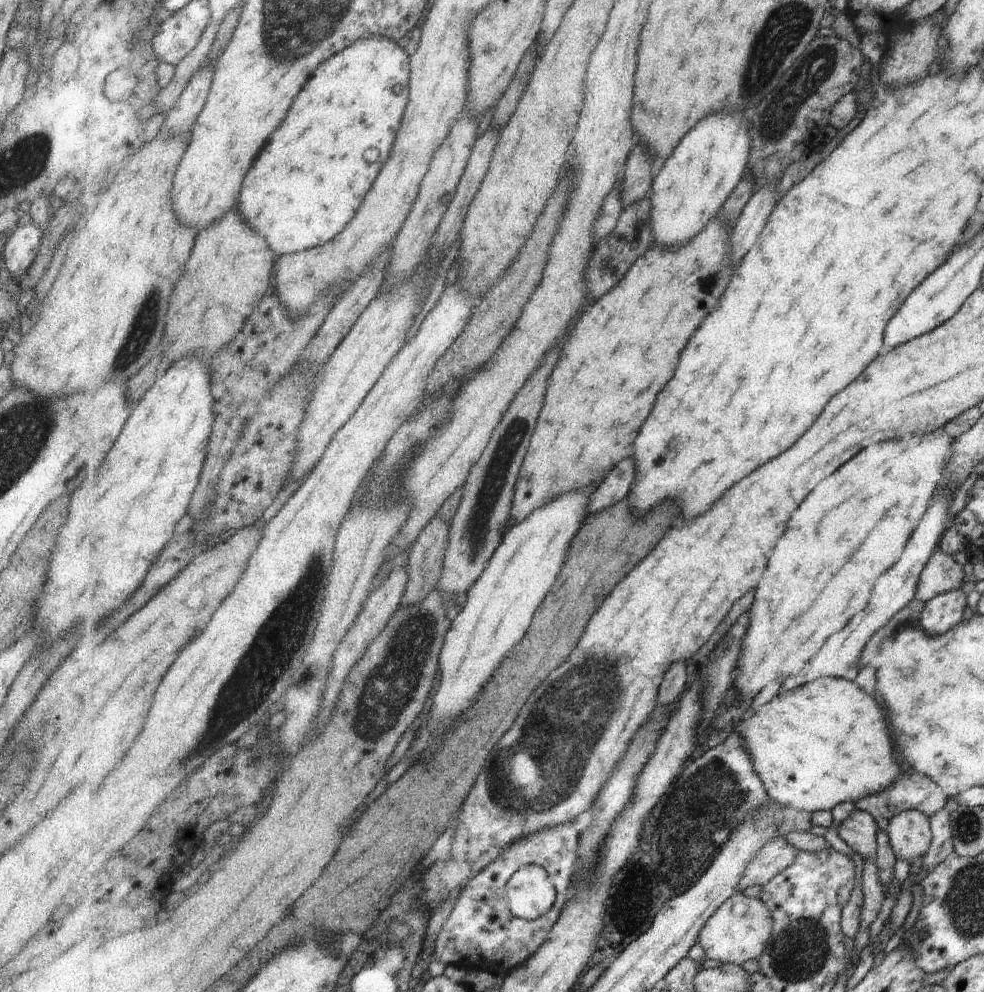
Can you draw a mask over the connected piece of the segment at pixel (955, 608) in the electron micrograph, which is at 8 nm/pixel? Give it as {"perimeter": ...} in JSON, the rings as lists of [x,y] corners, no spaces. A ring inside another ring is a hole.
{"perimeter":[[[960,589],[947,591],[924,602],[917,624],[928,635],[943,634],[961,623],[965,606],[965,596]]]}

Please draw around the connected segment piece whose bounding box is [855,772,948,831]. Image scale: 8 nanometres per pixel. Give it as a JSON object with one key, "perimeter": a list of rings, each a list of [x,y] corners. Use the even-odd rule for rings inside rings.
{"perimeter":[[[909,774],[907,776],[901,775],[898,781],[895,781],[893,786],[888,786],[880,793],[868,796],[855,804],[857,810],[865,811],[875,818],[879,831],[885,831],[889,819],[901,811],[919,811],[929,817],[939,809],[943,809],[948,796],[943,794],[939,787],[931,782],[927,777],[920,774]]]}

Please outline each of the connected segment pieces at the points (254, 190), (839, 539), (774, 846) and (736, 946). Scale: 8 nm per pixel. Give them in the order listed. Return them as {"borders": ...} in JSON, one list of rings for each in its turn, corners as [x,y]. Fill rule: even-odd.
{"borders":[[[[382,36],[354,42],[315,69],[315,78],[307,82],[307,90],[291,105],[287,122],[274,130],[251,166],[251,174],[243,183],[241,204],[237,206],[250,227],[271,242],[271,250],[275,248],[278,257],[323,246],[354,220],[393,150],[410,101],[410,72],[410,55],[397,41]],[[369,150],[379,152],[375,162],[365,158]]],[[[944,424],[941,428],[933,431],[929,434],[914,434],[909,438],[903,438],[903,440],[893,440],[893,442],[881,442],[881,444],[875,444],[867,450],[863,450],[863,454],[855,456],[847,466],[843,466],[843,470],[839,470],[837,474],[833,474],[831,478],[825,478],[813,492],[811,492],[811,498],[807,498],[807,502],[803,502],[799,506],[799,510],[795,512],[795,520],[791,518],[791,526],[787,528],[787,534],[783,534],[783,538],[779,540],[779,544],[775,547],[775,554],[772,554],[771,562],[767,567],[766,573],[763,575],[762,581],[759,586],[754,590],[754,601],[750,610],[750,625],[743,638],[742,651],[739,662],[737,663],[736,670],[733,678],[733,688],[738,692],[738,698],[735,699],[736,703],[739,700],[752,701],[769,682],[773,680],[785,682],[789,677],[797,676],[809,660],[813,660],[819,650],[825,646],[825,642],[829,640],[829,636],[841,632],[845,626],[850,623],[855,614],[859,614],[861,610],[865,610],[871,602],[872,594],[875,588],[875,581],[886,573],[902,556],[905,552],[906,542],[910,538],[910,534],[914,532],[914,528],[921,520],[923,513],[931,505],[931,501],[934,497],[934,490],[937,488],[938,480],[940,479],[940,472],[942,469],[942,462],[946,457],[946,452],[950,442],[954,439],[955,428]]],[[[775,837],[759,851],[759,854],[754,858],[754,861],[747,867],[745,876],[740,882],[739,892],[742,892],[745,888],[749,888],[749,886],[757,886],[757,884],[760,884],[764,887],[766,884],[769,884],[774,876],[787,870],[796,861],[798,852],[799,850],[785,837]]],[[[737,892],[707,921],[699,942],[705,956],[717,960],[723,967],[745,964],[747,960],[759,961],[770,941],[773,925],[774,918],[766,903]]]]}

